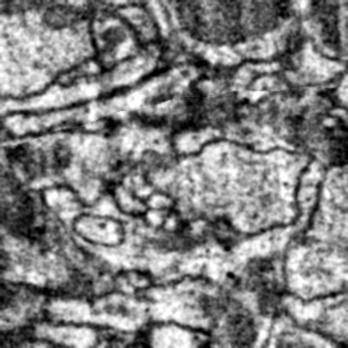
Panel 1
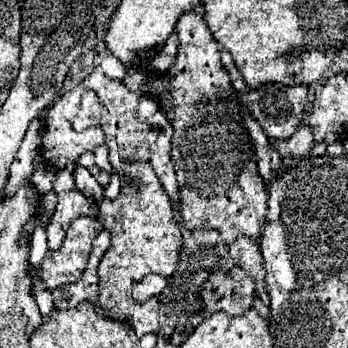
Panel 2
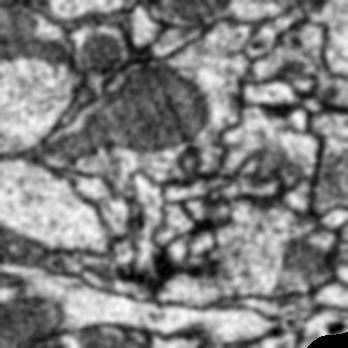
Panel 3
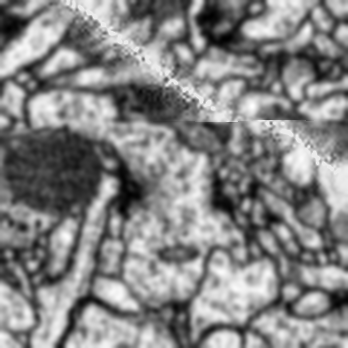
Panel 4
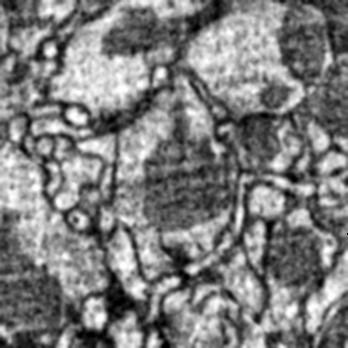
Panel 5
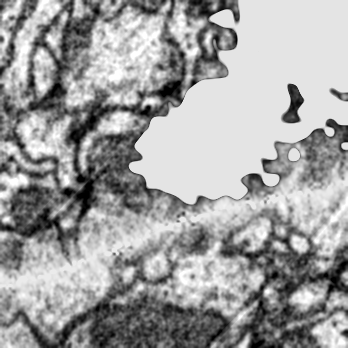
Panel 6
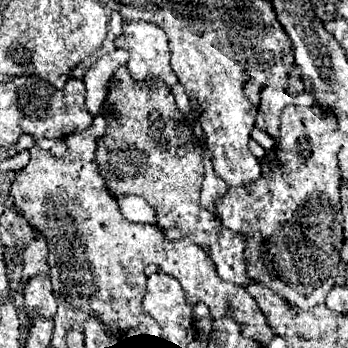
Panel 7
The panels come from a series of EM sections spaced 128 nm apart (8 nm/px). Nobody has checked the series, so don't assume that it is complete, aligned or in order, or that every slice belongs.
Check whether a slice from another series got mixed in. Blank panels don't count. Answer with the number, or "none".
4

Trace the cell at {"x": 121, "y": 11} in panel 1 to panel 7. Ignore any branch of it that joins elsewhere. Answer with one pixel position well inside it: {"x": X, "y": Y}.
{"x": 97, "y": 257}

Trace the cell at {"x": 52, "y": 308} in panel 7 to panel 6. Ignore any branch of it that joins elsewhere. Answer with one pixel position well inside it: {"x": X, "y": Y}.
{"x": 54, "y": 40}

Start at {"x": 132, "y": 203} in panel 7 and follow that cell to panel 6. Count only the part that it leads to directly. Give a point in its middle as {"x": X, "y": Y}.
{"x": 150, "y": 102}

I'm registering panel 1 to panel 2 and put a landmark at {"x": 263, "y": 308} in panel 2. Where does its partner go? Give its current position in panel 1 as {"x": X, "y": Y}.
{"x": 318, "y": 68}

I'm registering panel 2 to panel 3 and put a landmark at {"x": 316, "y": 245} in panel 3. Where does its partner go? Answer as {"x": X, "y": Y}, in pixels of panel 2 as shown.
{"x": 38, "y": 305}

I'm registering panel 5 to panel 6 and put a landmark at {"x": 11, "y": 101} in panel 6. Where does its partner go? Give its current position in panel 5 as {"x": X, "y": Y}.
{"x": 298, "y": 246}

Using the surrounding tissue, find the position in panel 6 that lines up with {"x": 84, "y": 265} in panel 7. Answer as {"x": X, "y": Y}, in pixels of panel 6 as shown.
{"x": 94, "y": 45}

